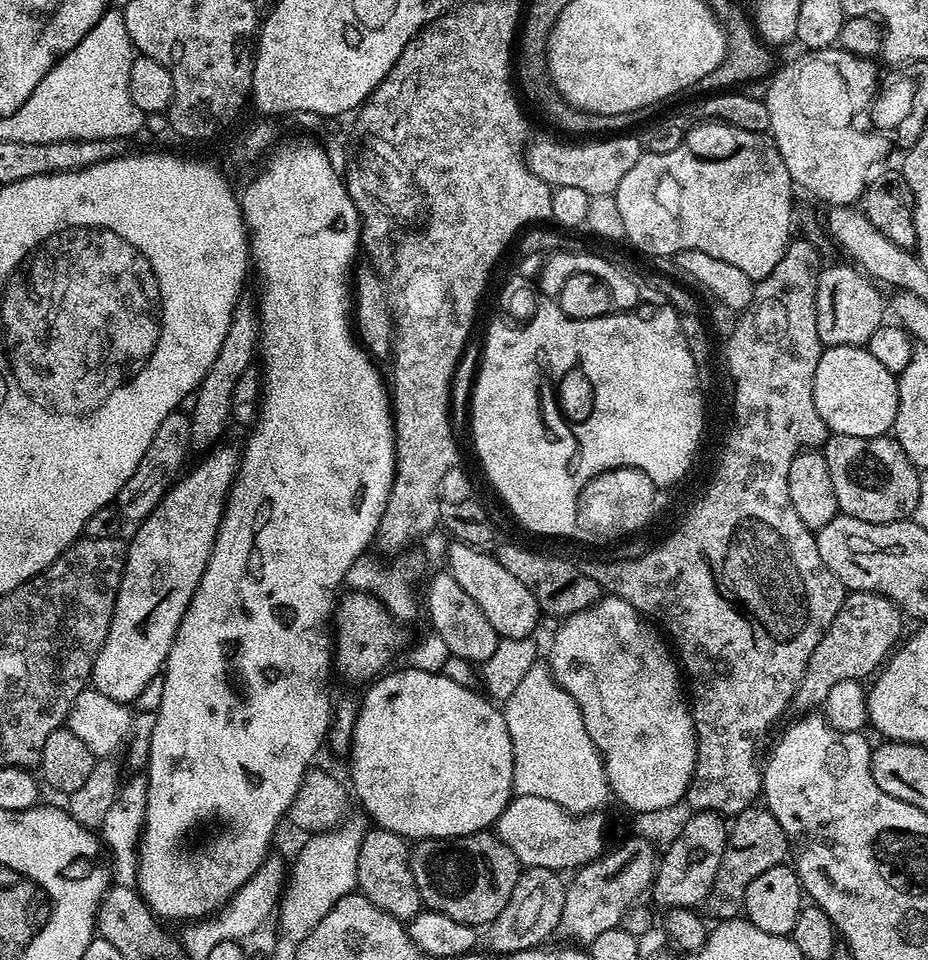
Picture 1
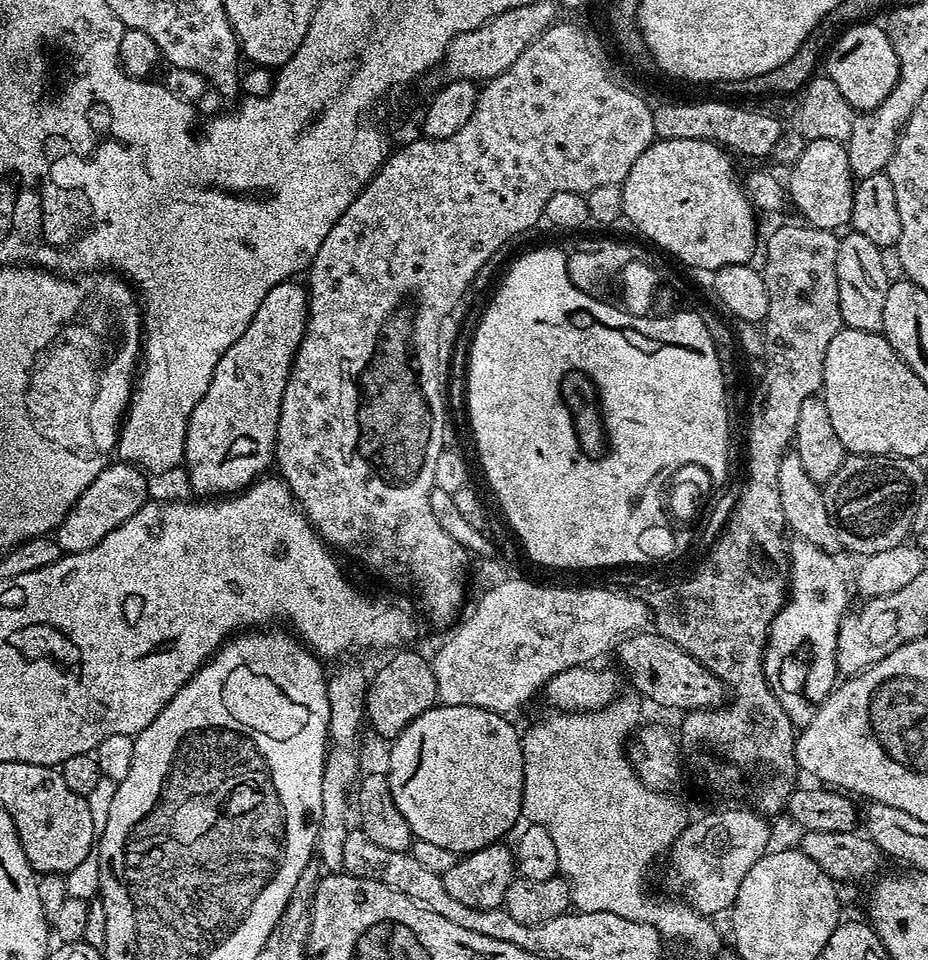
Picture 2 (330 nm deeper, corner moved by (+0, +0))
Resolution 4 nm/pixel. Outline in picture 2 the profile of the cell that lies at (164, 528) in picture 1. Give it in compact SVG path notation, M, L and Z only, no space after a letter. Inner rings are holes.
M296 282L279 284L262 298L246 334L222 354L206 394L190 414L184 439L182 464L188 467L188 484L197 497L223 498L242 492L269 471L276 451L282 394L307 321L307 291Z

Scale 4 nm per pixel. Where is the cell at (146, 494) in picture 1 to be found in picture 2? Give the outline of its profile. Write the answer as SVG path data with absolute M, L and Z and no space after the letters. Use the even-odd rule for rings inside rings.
M112 462L103 468L54 529L54 539L61 553L90 550L90 546L96 546L102 538L106 538L106 534L110 534L110 530L126 522L126 518L130 518L130 514L137 512L149 499L150 492L144 479L145 473L127 462Z

